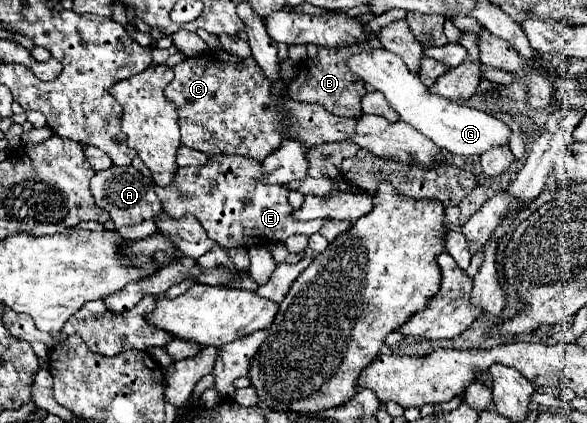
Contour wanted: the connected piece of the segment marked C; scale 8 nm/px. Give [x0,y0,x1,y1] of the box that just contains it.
[165,50,355,162]

